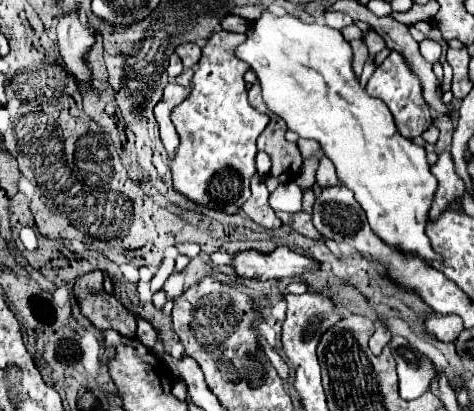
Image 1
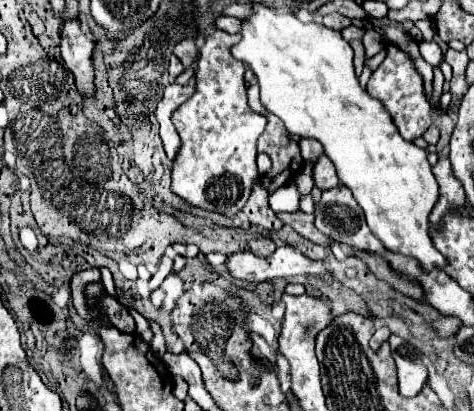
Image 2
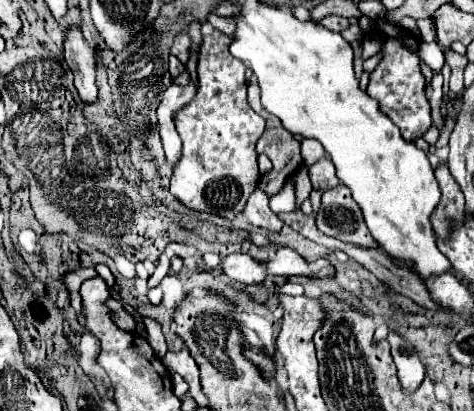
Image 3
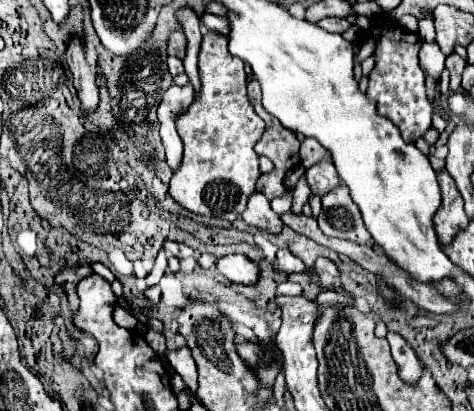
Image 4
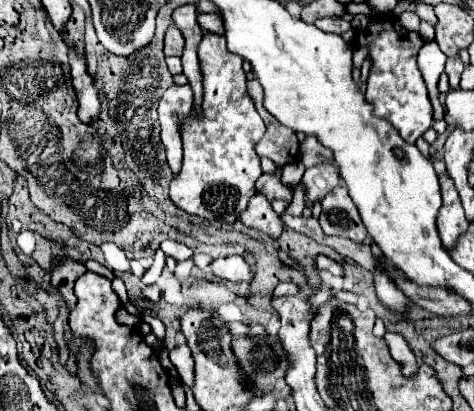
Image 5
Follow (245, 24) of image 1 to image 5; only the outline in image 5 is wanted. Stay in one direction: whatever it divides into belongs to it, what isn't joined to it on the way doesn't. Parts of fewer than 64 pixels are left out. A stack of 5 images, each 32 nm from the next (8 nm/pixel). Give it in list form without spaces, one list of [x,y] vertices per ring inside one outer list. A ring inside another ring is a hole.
[[[198,14],[198,20],[204,30],[214,34],[224,34],[224,20],[218,14]]]

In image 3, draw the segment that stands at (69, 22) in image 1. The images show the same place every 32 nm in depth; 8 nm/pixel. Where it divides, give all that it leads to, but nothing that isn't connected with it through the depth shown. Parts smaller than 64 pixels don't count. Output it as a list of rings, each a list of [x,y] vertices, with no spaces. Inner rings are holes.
[[[68,26],[64,36],[64,60],[68,68],[74,72],[74,84],[80,94],[80,98],[90,104],[96,102],[98,88],[94,84],[94,48],[84,38],[82,30],[78,26]]]

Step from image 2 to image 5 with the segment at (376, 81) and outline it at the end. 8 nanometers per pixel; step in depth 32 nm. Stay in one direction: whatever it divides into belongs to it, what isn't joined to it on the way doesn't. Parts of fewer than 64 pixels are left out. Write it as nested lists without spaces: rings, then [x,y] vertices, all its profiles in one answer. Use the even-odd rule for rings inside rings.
[[[398,28],[392,38],[380,38],[380,48],[372,46],[372,70],[368,76],[366,100],[374,104],[374,114],[392,122],[406,142],[416,142],[432,126],[432,104],[428,98],[426,84],[416,64],[416,54],[422,48],[422,38],[416,32]]]

